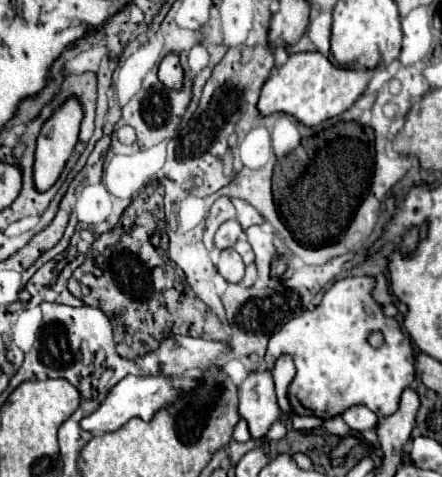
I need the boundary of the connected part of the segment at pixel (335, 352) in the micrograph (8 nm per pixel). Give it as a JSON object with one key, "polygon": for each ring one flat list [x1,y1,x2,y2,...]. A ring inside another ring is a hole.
{"polygon":[[351,276,351,278,337,280,323,294,321,304,313,312,305,312,293,320,289,320,269,340,267,358,265,358,269,370,273,370,273,364,277,362,277,358,281,354,291,356,295,362,297,374,287,390,289,404,295,414,301,414,301,416,313,414,321,420,327,420,327,418,343,414,351,406,363,404,369,410,373,410,379,418,387,418,399,408,399,398,401,398,403,390,409,388,415,380,415,348,413,348,409,336,405,336,401,332,399,322,395,318,387,318,383,314,383,306,373,300,371,292,373,292,375,284,377,284,377,280,373,276],[375,330,379,330,385,338,385,344,381,348,373,348,367,342,369,334]]}

